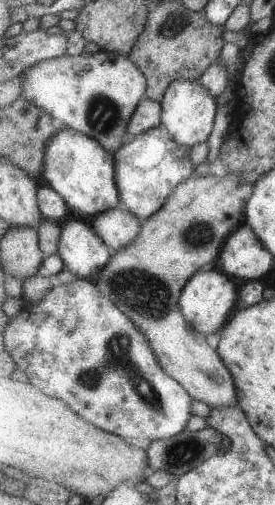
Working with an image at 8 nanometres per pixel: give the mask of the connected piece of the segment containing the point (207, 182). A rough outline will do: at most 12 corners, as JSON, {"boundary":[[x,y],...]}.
{"boundary":[[240,174],[193,175],[94,276],[163,370],[239,392],[180,296],[243,223]]}

